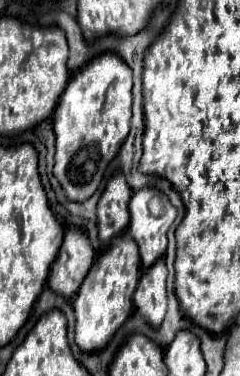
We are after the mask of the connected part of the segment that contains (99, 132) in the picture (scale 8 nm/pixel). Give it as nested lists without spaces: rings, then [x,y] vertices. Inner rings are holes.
[[[104,53],[74,73],[54,111],[54,177],[70,201],[86,201],[100,187],[108,163],[130,133],[132,69],[122,57]]]

